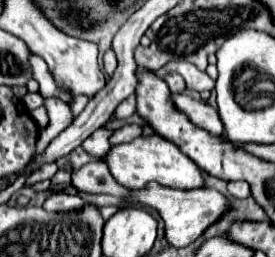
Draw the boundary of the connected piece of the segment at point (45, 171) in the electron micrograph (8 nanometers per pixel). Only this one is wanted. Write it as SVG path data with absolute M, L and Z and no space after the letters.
M44 162L40 168L36 168L36 170L28 176L26 186L28 186L28 184L34 184L34 182L40 182L40 180L50 180L50 178L56 174L56 170L58 170L56 162Z

